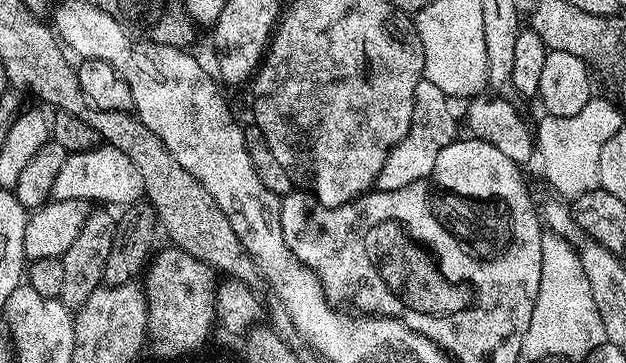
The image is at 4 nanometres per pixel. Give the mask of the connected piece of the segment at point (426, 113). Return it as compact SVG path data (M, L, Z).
M421 78L418 88L414 88L414 116L408 129L408 135L388 153L386 164L376 178L375 189L397 190L406 188L406 184L414 184L414 180L422 180L434 172L434 164L438 154L451 142L457 141L456 118L452 115L453 103L442 88L430 84L428 78Z

